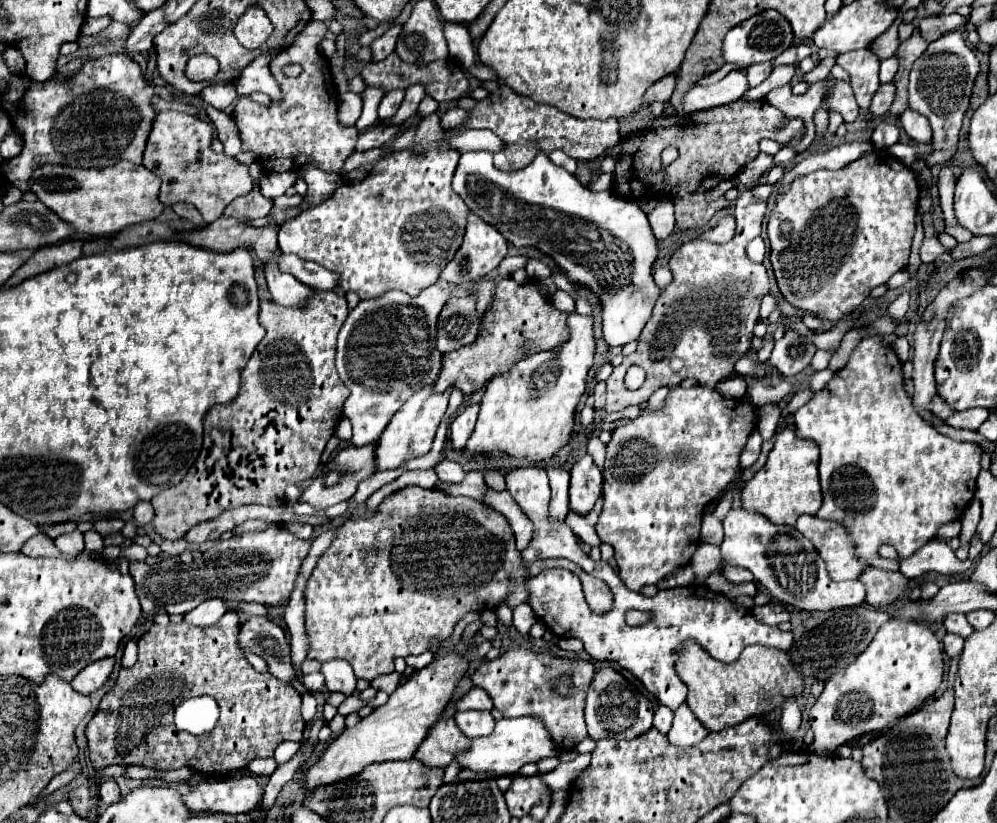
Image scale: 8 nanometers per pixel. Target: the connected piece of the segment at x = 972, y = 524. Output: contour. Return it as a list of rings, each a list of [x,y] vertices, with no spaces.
[[[974,498],[970,502],[970,506],[966,508],[966,512],[962,514],[962,532],[960,532],[960,548],[956,550],[956,556],[958,558],[968,558],[968,548],[970,548],[970,542],[976,534],[976,526],[978,526],[978,520],[980,520],[980,500]]]

